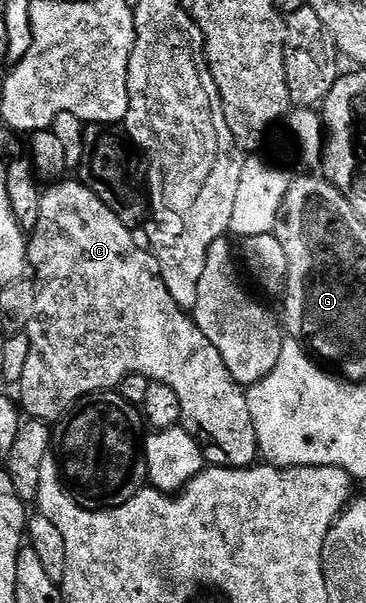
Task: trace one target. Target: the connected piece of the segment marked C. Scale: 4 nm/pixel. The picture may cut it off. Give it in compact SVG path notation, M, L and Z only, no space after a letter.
M69 181L56 182L43 190L37 228L30 231L29 234L27 260L37 279L39 295L37 296L37 312L33 316L33 320L29 320L29 324L25 327L31 347L29 348L29 360L25 364L25 372L21 372L21 380L17 384L22 413L28 419L36 422L55 424L59 417L62 419L64 416L70 415L71 411L80 405L81 400L88 394L114 391L123 383L125 376L140 374L151 379L152 382L169 384L169 388L173 388L173 392L177 392L177 400L181 400L181 412L183 413L181 425L194 438L199 439L203 448L204 463L212 466L228 466L230 470L245 470L249 466L256 465L257 459L260 457L259 441L257 432L253 428L253 416L249 412L246 389L240 386L237 380L233 380L229 368L225 368L225 360L221 360L221 352L217 352L217 348L213 348L213 344L209 344L205 332L201 332L201 328L197 328L194 317L188 311L182 310L177 304L177 300L173 300L173 296L169 294L169 288L165 288L165 280L161 276L161 268L154 253L150 249L137 246L132 234L132 227L121 224L121 220L117 220L117 216L104 204L101 196L94 194L83 181Z

